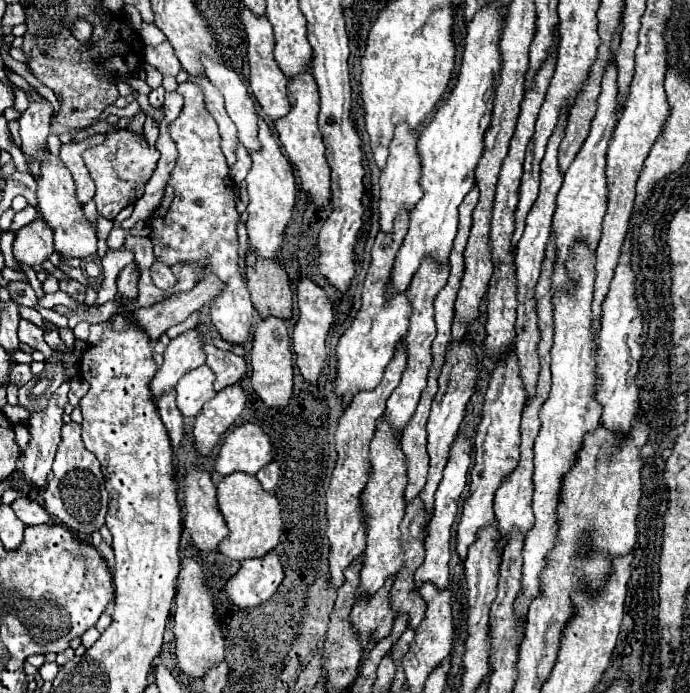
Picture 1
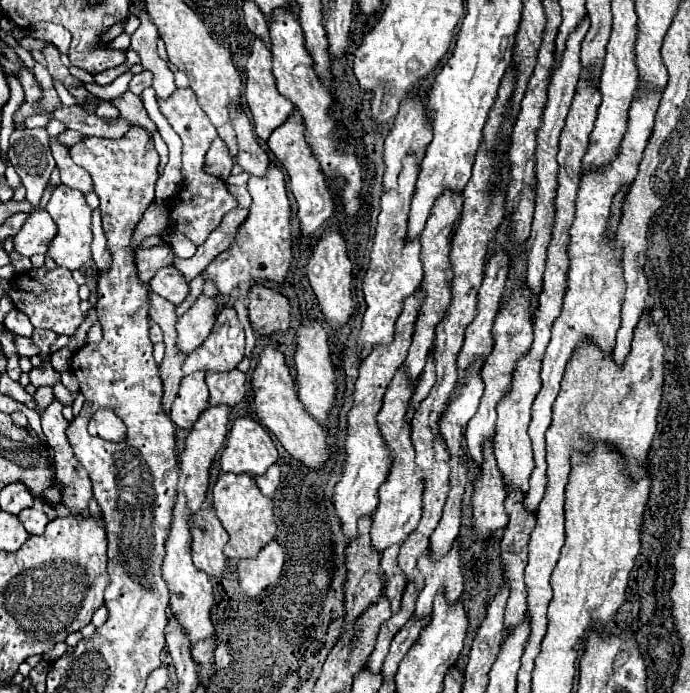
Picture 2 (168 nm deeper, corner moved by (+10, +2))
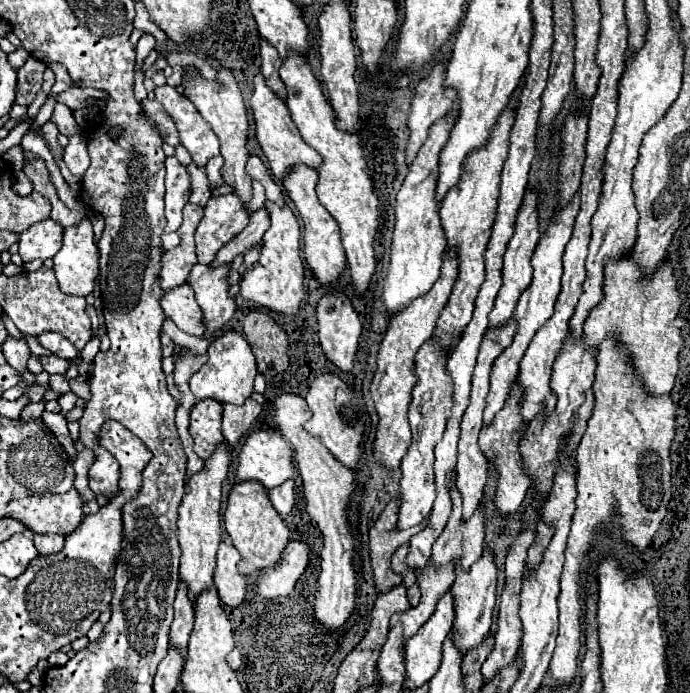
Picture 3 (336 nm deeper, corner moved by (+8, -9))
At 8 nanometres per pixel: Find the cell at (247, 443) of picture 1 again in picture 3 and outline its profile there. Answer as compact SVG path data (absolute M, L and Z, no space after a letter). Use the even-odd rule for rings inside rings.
M248 434L238 454L238 480L258 480L270 490L294 478L294 472L294 450L280 434Z

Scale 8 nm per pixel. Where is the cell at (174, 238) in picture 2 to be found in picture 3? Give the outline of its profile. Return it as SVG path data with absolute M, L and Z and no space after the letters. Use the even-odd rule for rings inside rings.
M196 264L188 276L188 284L192 286L196 300L206 314L206 338L224 326L238 308L236 298L228 292L230 268L230 264L224 264L220 268Z

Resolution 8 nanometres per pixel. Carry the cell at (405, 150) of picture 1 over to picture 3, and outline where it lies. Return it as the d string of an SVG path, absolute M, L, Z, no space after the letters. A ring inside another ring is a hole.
M438 62L416 88L412 110L408 116L408 128L410 128L410 140L406 148L408 164L414 160L420 146L424 144L430 126L438 118L454 110L454 106L458 104L458 92L444 86L444 76L446 76L446 66Z

